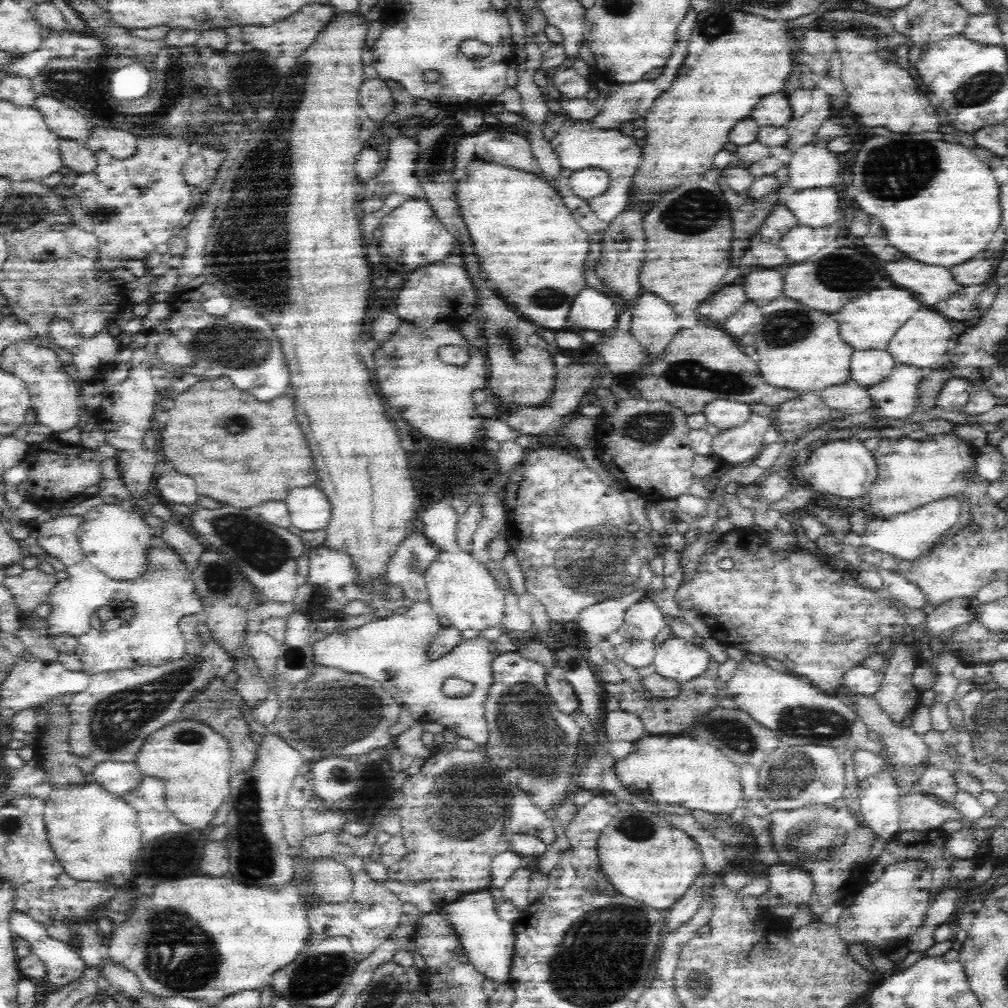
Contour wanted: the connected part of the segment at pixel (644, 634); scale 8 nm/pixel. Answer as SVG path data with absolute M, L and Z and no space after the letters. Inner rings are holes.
M646 598L626 610L623 623L616 632L628 642L654 641L667 625L664 616L656 603Z

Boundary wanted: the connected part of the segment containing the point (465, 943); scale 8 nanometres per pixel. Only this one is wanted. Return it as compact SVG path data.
M484 889L460 896L455 902L440 910L444 911L447 921L457 933L470 964L488 980L496 984L507 984L515 954L515 930L514 924L498 918L497 903L490 890Z

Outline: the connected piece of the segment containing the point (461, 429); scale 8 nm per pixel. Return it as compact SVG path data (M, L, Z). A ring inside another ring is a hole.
M448 320L436 321L435 325L429 327L420 327L408 321L400 321L400 326L389 336L382 346L376 348L374 352L374 360L376 360L376 380L380 386L380 392L386 396L388 404L398 408L402 412L402 418L414 426L418 432L422 432L426 438L436 440L436 442L448 442L448 444L477 444L480 436L478 432L483 430L483 418L474 418L476 410L474 410L474 402L472 402L472 392L484 390L487 388L488 368L486 368L486 356L468 344L468 340L464 336L460 336L458 328L452 326L452 322ZM442 346L462 346L468 350L470 358L468 362L458 368L454 364L444 364L438 356L438 348Z

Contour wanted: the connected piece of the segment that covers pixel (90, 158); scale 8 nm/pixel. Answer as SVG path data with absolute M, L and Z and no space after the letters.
M62 138L59 151L63 166L77 175L92 172L96 168L97 157L89 144L78 144L75 140Z

